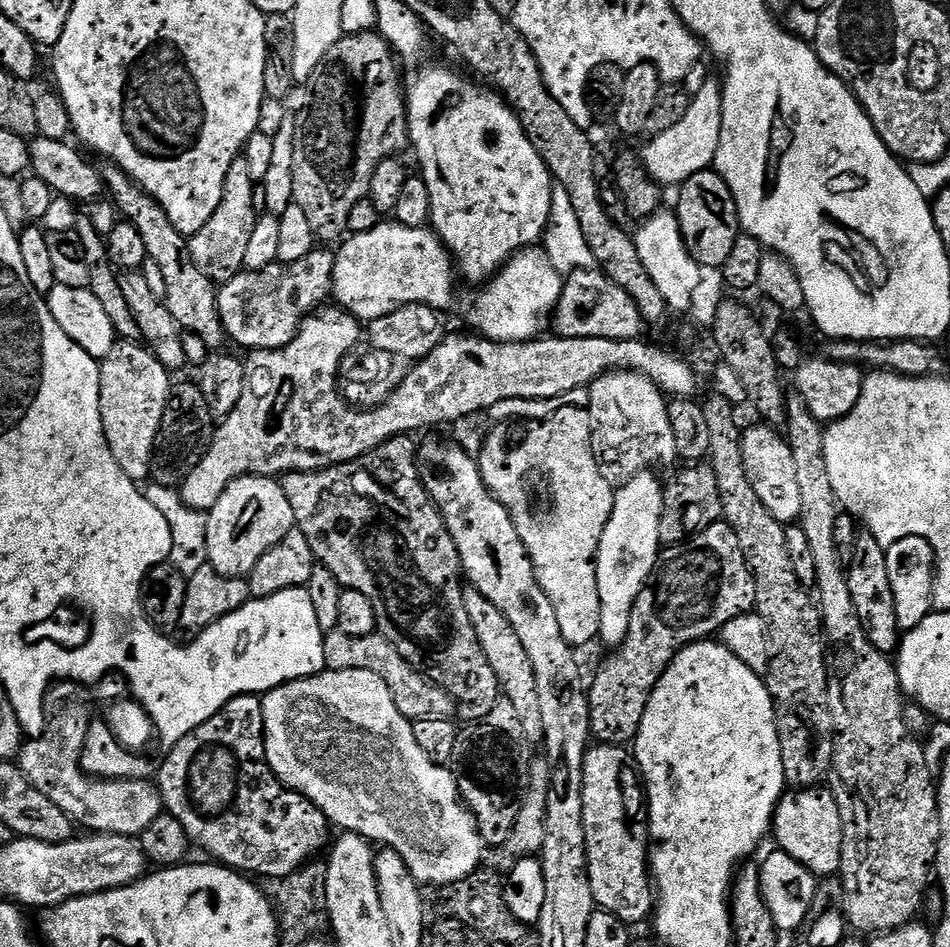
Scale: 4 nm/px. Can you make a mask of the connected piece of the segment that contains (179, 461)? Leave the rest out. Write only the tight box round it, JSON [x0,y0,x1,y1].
[151,383,214,486]

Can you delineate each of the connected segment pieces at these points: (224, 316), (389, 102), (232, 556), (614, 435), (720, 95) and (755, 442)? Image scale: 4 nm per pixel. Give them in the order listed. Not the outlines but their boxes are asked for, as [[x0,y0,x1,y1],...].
[[216,250,336,350],[292,30,410,242],[207,476,298,576],[587,372,677,481],[642,78,724,186],[742,422,802,526]]

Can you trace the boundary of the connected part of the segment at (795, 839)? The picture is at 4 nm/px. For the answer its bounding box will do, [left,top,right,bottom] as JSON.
[772,786,842,878]

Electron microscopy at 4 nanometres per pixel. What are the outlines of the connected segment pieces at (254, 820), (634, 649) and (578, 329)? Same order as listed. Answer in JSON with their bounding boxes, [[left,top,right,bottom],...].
[[156,694,330,877],[588,523,755,742],[551,268,646,340]]

